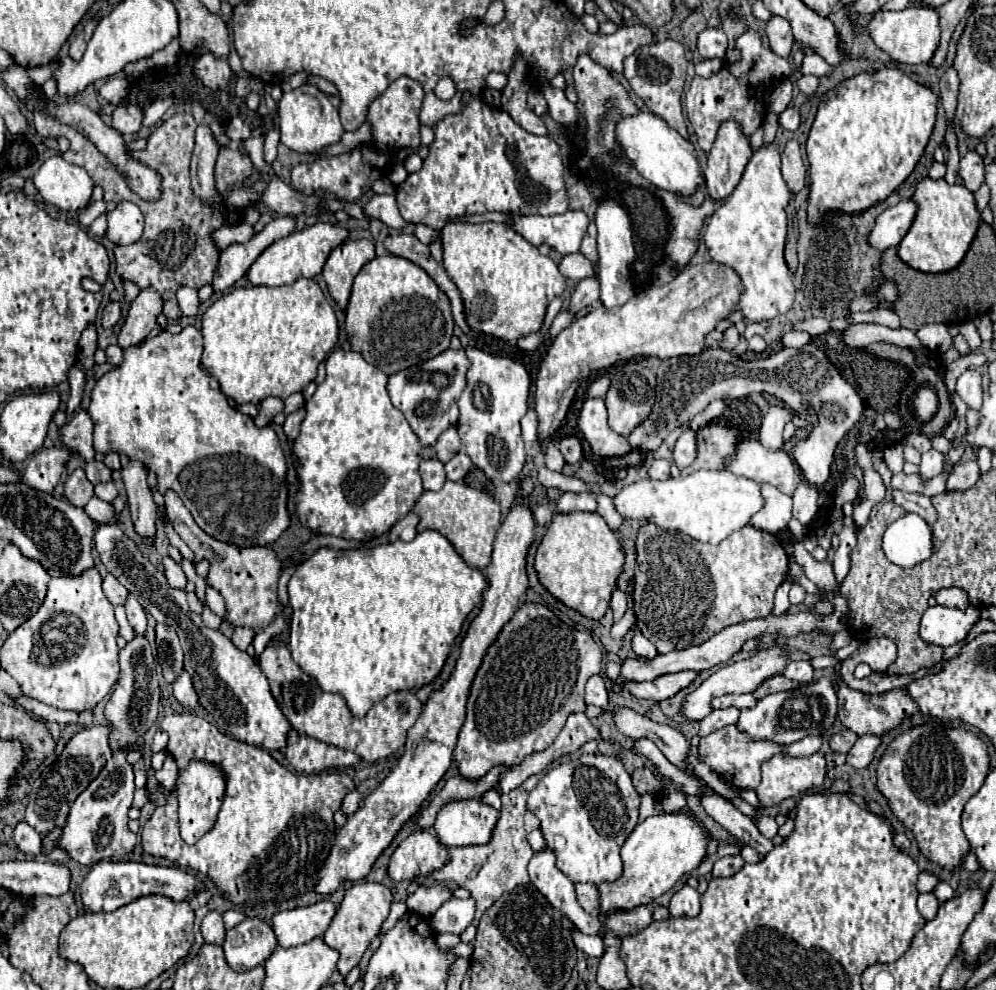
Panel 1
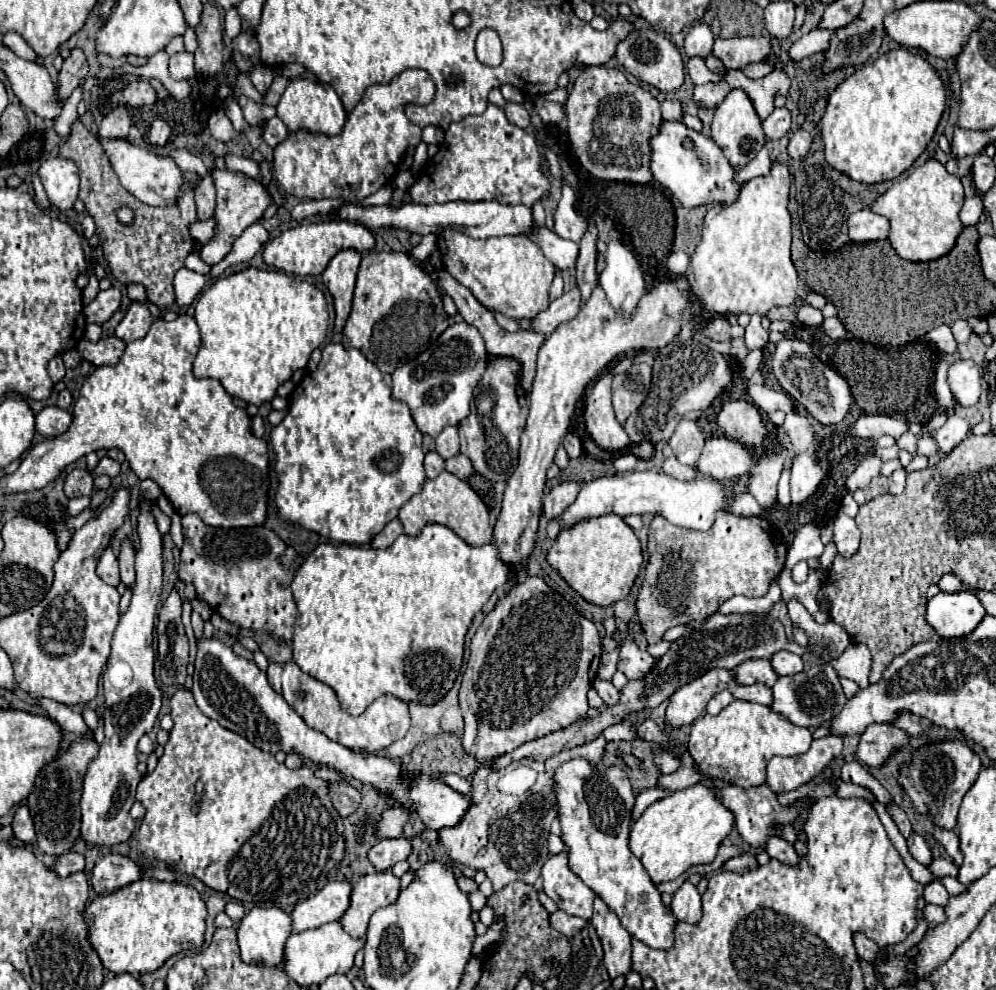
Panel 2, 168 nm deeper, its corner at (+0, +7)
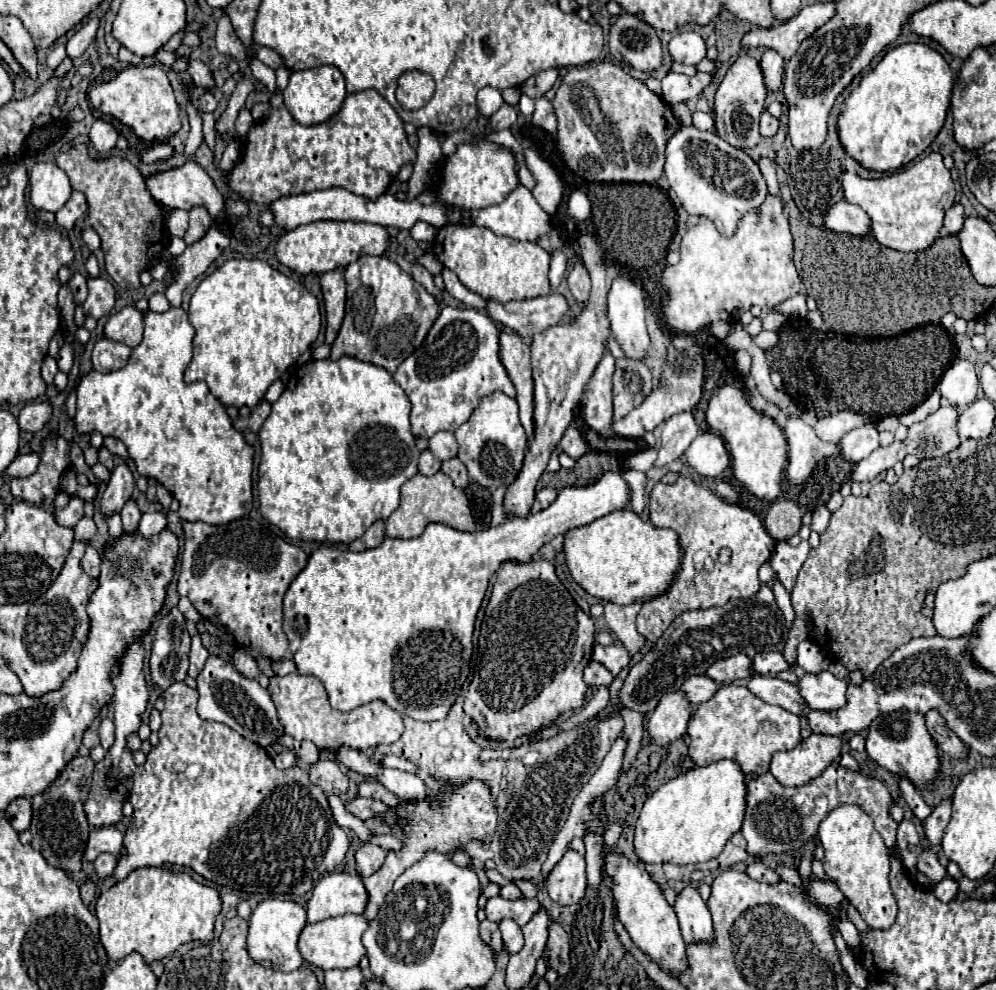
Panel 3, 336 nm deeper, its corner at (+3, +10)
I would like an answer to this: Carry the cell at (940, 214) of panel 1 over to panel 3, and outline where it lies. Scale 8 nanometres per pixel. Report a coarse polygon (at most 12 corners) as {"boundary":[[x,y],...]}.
{"boundary":[[938,152],[882,180],[844,172],[872,236],[928,250],[956,198]]}

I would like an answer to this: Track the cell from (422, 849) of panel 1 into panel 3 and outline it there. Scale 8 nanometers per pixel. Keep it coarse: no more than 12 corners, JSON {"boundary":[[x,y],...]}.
{"boundary":[[364,844],[356,852],[360,876],[374,874],[386,858],[386,850]]}

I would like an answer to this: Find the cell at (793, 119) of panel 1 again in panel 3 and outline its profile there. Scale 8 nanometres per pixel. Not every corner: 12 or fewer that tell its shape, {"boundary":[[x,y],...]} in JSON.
{"boundary":[[766,110],[760,116],[760,134],[774,138],[780,120]]}

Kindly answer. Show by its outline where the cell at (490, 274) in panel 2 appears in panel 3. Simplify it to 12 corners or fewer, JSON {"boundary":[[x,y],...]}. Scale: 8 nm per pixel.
{"boundary":[[446,224],[432,252],[468,290],[506,304],[550,294],[550,254]]}

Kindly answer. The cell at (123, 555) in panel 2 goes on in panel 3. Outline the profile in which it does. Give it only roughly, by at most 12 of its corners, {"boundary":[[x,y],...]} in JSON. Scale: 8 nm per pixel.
{"boundary":[[134,500],[122,508],[122,532],[136,532],[142,514]]}

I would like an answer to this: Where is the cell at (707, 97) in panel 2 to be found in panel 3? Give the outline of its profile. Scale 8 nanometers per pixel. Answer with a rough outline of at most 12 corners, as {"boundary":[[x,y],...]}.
{"boundary":[[670,72],[662,80],[668,104],[684,102],[712,84],[698,72],[684,76]]}

